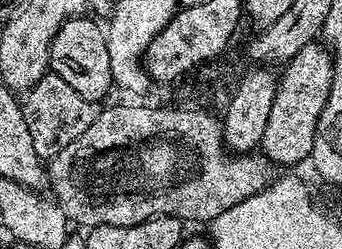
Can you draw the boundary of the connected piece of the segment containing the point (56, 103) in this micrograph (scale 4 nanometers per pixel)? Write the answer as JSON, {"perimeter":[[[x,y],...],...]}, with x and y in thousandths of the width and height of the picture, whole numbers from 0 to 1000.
{"perimeter":[[[149,281],[129,293],[94,353],[79,357],[67,390],[64,430],[76,474],[76,510],[88,518],[88,558],[99,566],[99,602],[111,602],[120,643],[149,647],[155,627],[170,622],[216,554],[251,538],[263,522],[263,490],[275,490],[287,434],[272,406],[240,394],[216,345],[202,345],[184,313]]]}

